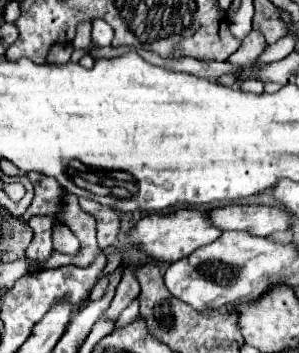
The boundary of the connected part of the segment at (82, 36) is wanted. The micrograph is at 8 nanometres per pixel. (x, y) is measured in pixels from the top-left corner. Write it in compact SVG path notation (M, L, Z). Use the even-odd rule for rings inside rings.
M81 22L81 26L77 26L73 46L75 48L87 48L89 44L91 44L91 22Z

